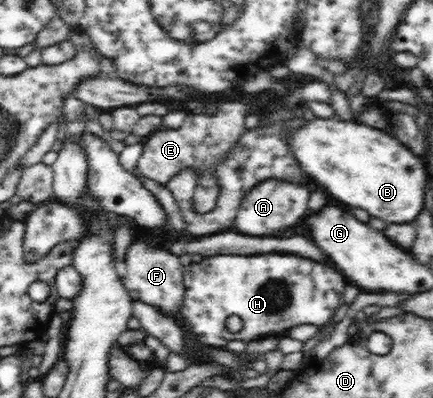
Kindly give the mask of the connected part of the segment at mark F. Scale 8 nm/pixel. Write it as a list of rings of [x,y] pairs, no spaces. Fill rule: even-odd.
[[[137,238],[131,242],[131,246],[125,252],[125,266],[127,268],[122,280],[133,301],[145,301],[173,318],[177,316],[180,312],[181,300],[185,295],[185,286],[182,282],[183,265],[175,253],[157,244],[151,244],[143,238]]]

